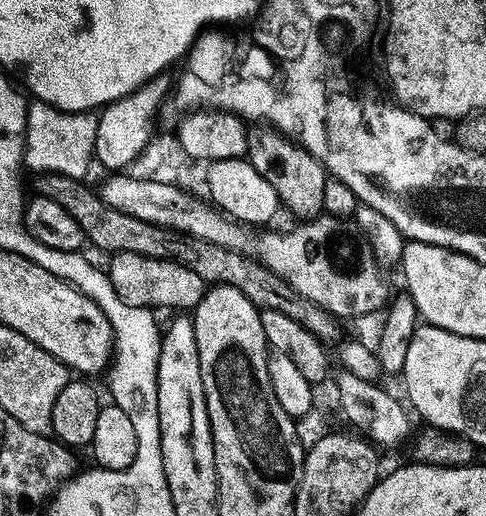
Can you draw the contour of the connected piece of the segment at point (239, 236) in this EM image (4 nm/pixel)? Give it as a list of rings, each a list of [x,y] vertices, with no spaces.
[[[114,172],[109,177],[106,191],[101,191],[100,196],[109,206],[116,208],[116,212],[136,216],[136,220],[144,220],[144,224],[175,230],[187,238],[216,244],[252,258],[282,278],[291,290],[312,300],[312,304],[324,308],[339,320],[366,318],[377,310],[385,311],[391,301],[392,293],[386,283],[387,271],[378,261],[372,244],[357,221],[319,216],[303,221],[287,234],[266,234],[270,232],[251,230],[226,217],[210,202],[201,202],[180,187],[134,180],[125,172]]]

